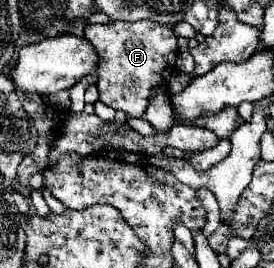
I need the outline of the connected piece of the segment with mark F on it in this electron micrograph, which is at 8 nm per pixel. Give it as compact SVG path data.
M148 20L110 22L90 24L84 28L84 34L100 56L100 76L96 82L100 100L114 110L126 112L128 116L142 116L150 94L154 94L160 84L164 86L168 76L174 72L176 36L172 26L162 26Z

